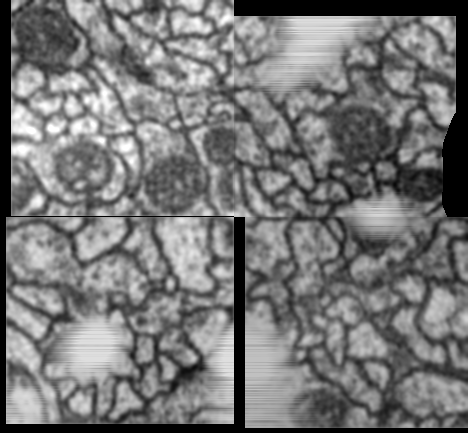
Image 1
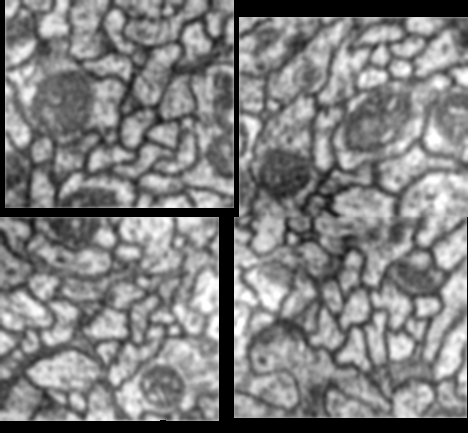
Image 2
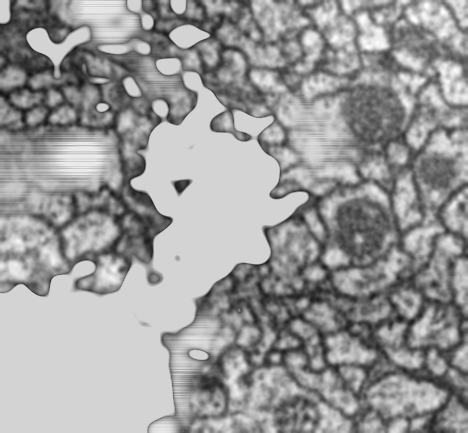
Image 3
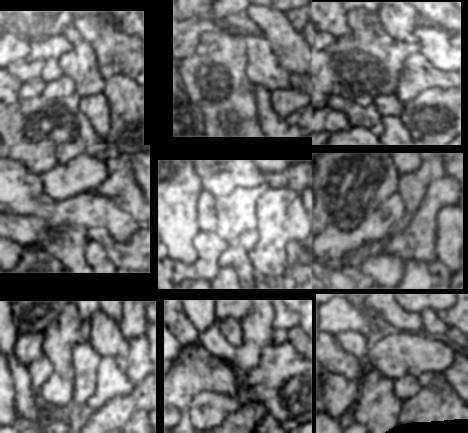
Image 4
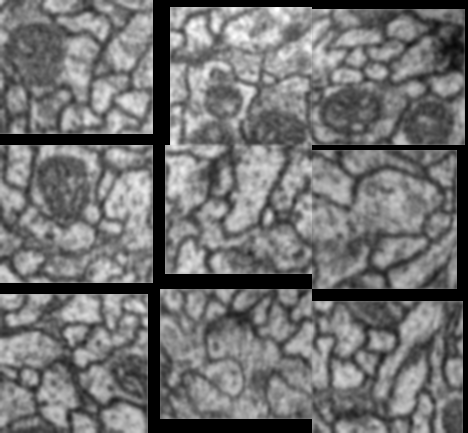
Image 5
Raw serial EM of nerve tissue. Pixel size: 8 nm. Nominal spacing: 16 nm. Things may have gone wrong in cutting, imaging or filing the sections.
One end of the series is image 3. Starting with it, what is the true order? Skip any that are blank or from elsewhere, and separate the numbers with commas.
3, 2, 5, 1, 4

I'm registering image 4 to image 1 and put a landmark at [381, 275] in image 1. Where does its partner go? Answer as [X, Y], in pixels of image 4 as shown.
[353, 255]

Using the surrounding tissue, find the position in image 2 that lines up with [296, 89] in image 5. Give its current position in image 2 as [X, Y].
[300, 117]

